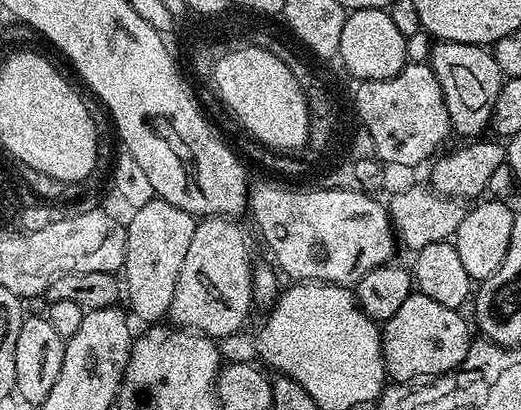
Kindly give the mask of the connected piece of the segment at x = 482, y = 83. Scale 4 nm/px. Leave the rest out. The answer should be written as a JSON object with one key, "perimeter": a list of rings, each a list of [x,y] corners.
{"perimeter":[[[438,41],[430,50],[428,64],[440,83],[440,91],[444,91],[451,130],[462,139],[481,138],[485,134],[482,132],[487,132],[504,80],[493,52],[481,45]]]}

